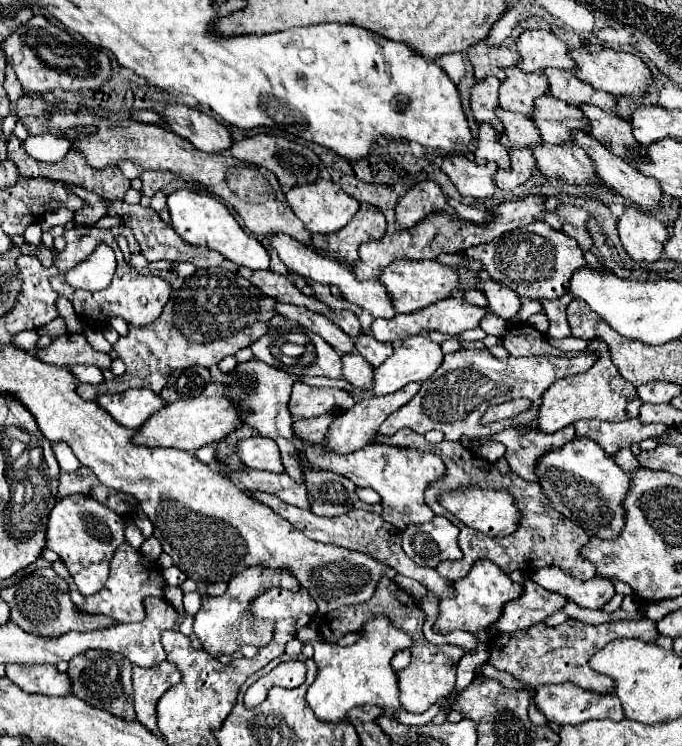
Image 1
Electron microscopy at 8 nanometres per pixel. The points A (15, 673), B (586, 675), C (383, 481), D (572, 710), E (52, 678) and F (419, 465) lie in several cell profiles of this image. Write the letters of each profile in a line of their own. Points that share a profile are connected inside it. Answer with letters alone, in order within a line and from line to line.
A E
B
C F
D

